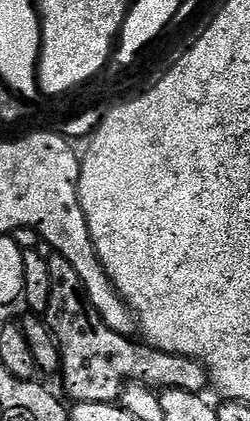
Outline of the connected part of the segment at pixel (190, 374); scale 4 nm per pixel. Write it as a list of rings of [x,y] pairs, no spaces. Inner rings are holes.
[[[51,253],[48,261],[52,296],[48,296],[44,321],[58,341],[62,357],[60,379],[66,385],[65,397],[70,397],[71,403],[117,403],[122,397],[122,390],[131,380],[145,382],[155,388],[205,391],[208,375],[202,363],[183,354],[156,350],[149,344],[137,346],[133,337],[112,332],[112,328],[100,320],[100,312],[96,312],[92,300],[88,300],[88,291],[84,289],[84,280],[80,280],[80,272],[76,272],[76,268],[72,268],[72,264],[68,264],[68,260],[59,254]]]

